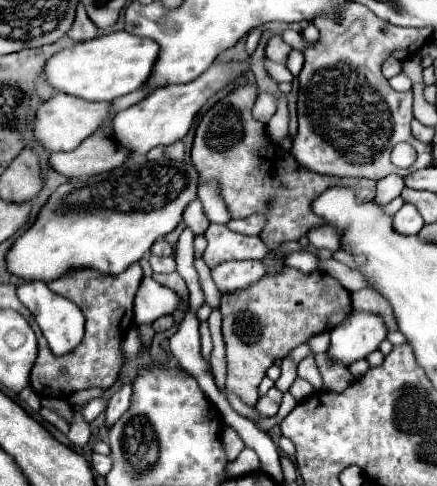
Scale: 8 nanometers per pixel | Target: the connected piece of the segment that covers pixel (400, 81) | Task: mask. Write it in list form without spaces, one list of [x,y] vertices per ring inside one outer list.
[[[406,74],[392,76],[388,82],[390,82],[390,86],[392,86],[394,90],[400,90],[400,92],[406,92],[406,90],[412,88],[412,82],[410,82],[410,78],[406,78]]]

